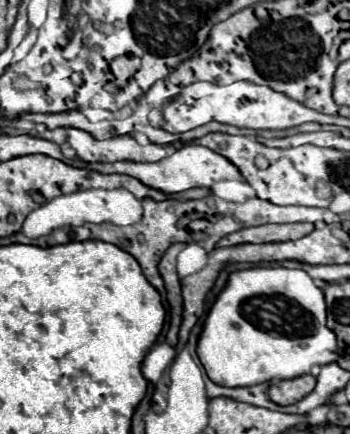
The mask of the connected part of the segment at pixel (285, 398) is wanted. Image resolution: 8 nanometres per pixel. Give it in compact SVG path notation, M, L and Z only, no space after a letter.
M302 375L288 381L274 381L268 389L270 401L278 405L292 405L300 399L304 399L316 385L316 379L312 375Z

